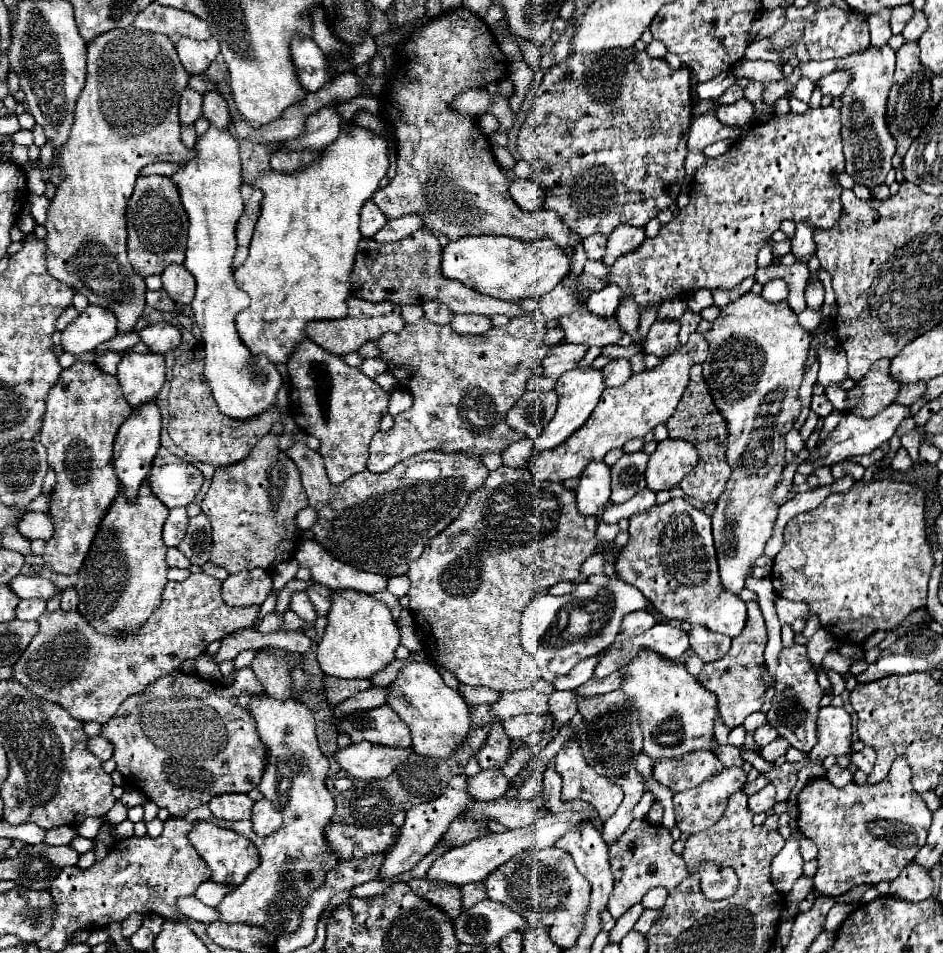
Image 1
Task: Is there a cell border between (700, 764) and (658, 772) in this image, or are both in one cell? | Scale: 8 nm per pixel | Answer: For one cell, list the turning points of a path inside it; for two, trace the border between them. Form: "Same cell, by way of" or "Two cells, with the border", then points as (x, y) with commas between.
Same cell, by way of (679, 770)

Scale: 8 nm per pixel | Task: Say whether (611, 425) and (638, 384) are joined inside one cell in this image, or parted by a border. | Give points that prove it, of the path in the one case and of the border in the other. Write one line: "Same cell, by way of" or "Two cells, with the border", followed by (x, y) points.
Same cell, by way of (615, 414), (628, 407)

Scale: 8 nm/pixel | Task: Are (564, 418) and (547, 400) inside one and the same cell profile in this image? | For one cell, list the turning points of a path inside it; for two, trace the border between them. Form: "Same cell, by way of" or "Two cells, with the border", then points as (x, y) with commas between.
Two cells, with the border (535, 440), (541, 436), (547, 423), (555, 416), (558, 407), (558, 395), (554, 390)

